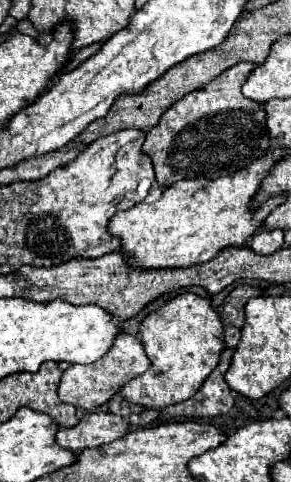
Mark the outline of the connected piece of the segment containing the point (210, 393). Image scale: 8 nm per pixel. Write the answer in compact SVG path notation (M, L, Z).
M227 348L221 354L219 366L209 374L197 394L181 404L173 404L165 408L165 420L171 418L213 418L219 414L227 414L233 408L233 392L225 382L225 372L231 364L235 348Z

